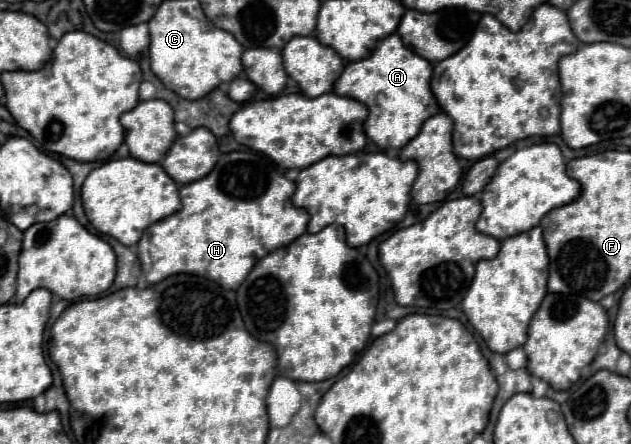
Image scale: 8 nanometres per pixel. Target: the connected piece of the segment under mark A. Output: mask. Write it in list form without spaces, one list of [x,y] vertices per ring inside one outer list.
[[[393,33],[385,37],[385,41],[377,43],[371,57],[349,63],[337,79],[333,91],[367,105],[369,117],[365,121],[365,133],[375,145],[383,151],[403,149],[417,135],[423,121],[439,113],[437,99],[431,91],[431,75],[433,65],[405,47],[401,37]]]

